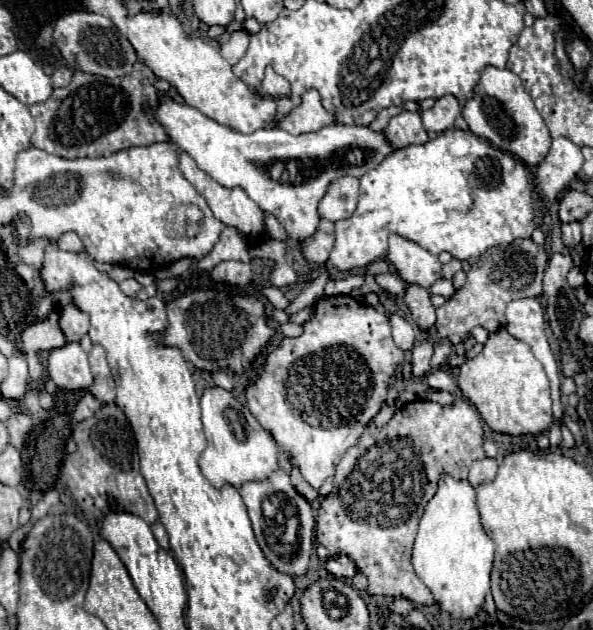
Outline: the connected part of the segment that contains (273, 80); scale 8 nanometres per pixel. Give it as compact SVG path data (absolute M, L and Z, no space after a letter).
M267 68L267 82L261 84L259 94L263 96L287 96L289 84L279 74L273 72L273 68Z

